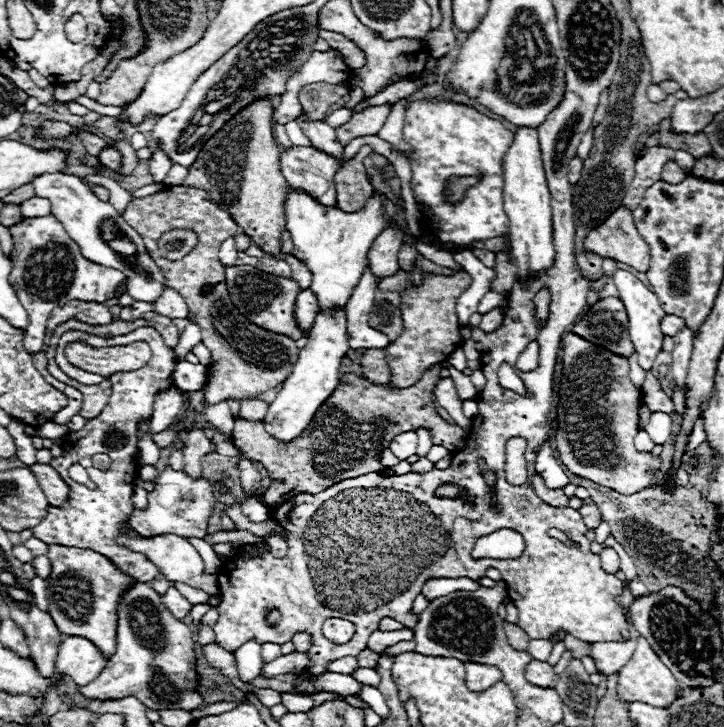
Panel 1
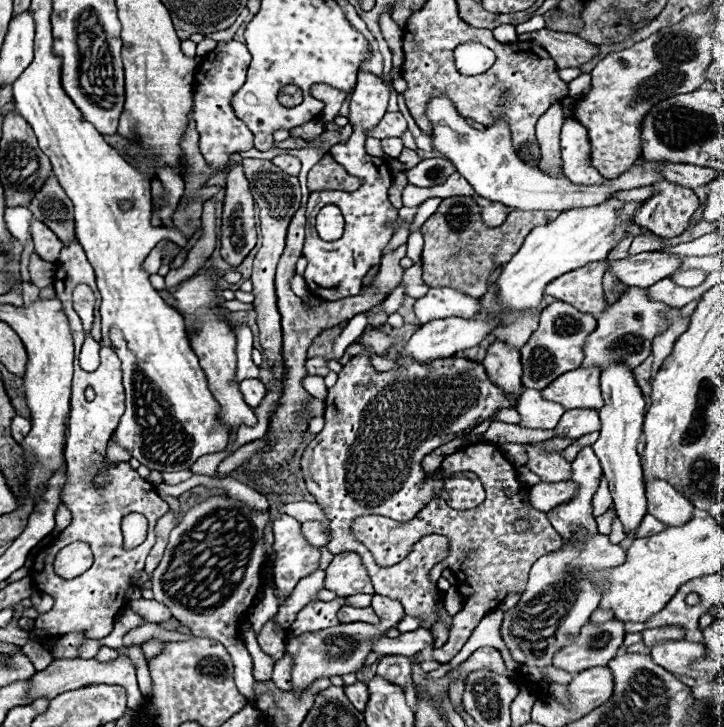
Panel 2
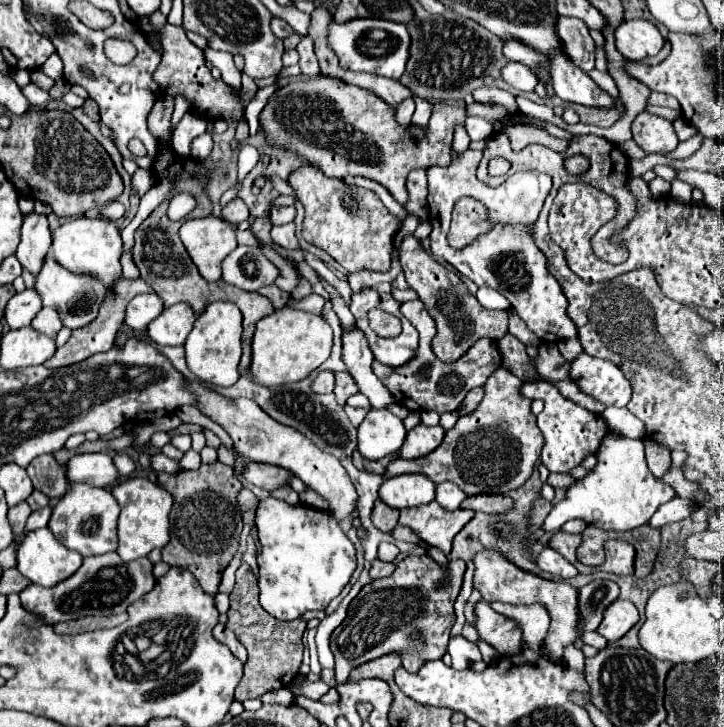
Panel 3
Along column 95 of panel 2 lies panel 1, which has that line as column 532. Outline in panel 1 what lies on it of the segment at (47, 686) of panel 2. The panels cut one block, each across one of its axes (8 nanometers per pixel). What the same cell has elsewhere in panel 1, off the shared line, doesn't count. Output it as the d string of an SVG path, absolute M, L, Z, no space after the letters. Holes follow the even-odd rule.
M532 660L526 666L526 680L534 686L540 686L540 688L554 688L556 686L554 668L548 662L540 662L540 660Z

